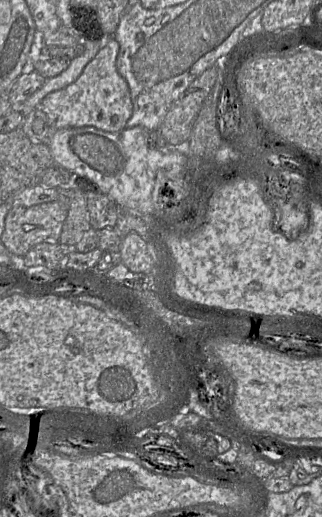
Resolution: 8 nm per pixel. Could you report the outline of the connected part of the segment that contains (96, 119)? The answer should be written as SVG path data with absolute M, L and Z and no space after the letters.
M113 37L107 40L74 83L49 93L38 105L37 108L48 118L50 131L94 127L104 132L117 133L125 128L133 113L130 90L116 68L119 43Z

